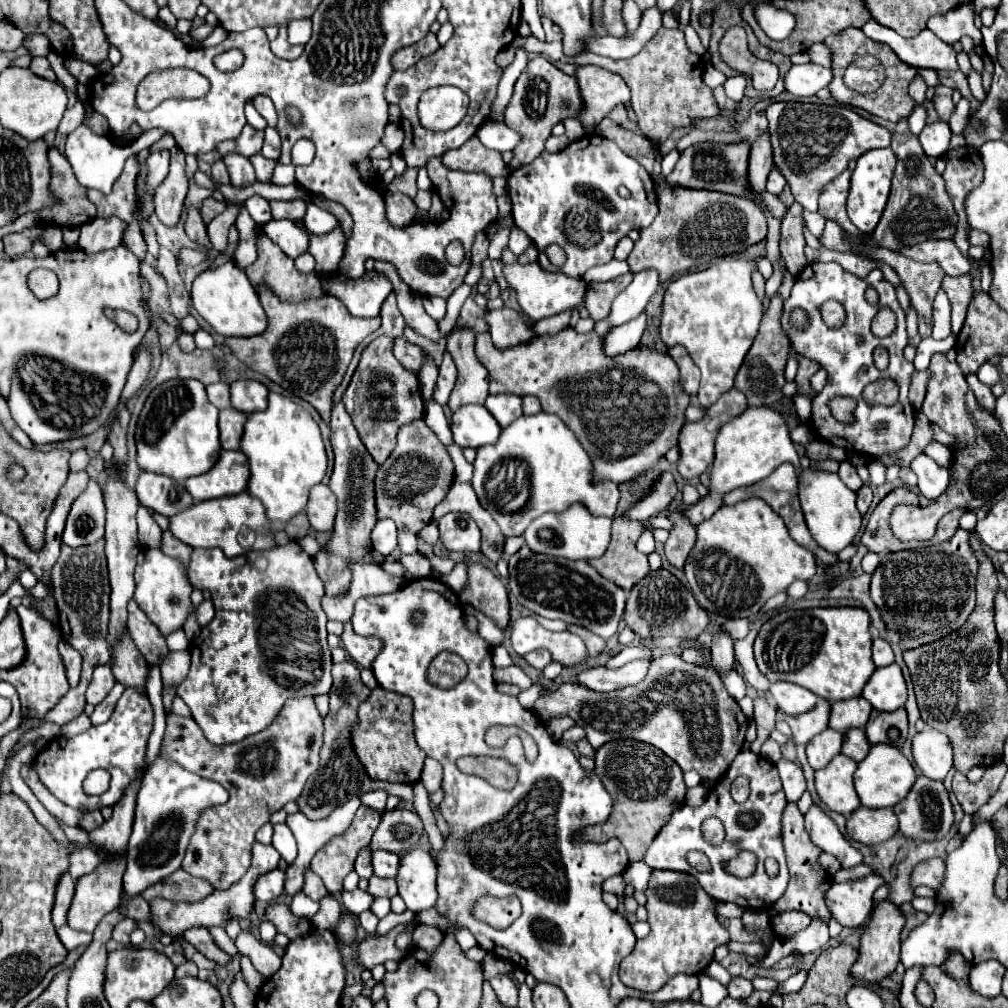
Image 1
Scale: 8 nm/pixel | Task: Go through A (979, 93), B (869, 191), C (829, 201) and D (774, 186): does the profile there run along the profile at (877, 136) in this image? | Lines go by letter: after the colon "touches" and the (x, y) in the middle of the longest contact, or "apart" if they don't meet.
A: apart
B: touches (871, 150)
C: touches (827, 184)
D: touches (782, 175)

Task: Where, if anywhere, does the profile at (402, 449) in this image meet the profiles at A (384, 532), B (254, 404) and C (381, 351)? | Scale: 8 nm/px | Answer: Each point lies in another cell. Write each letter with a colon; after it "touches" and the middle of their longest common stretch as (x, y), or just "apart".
A: touches (391, 519)
B: apart
C: touches (397, 438)

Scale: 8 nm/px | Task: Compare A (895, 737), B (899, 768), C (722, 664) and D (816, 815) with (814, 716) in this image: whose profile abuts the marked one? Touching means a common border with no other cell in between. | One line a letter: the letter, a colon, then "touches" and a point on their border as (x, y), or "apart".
A: apart
B: apart
C: apart
D: apart

